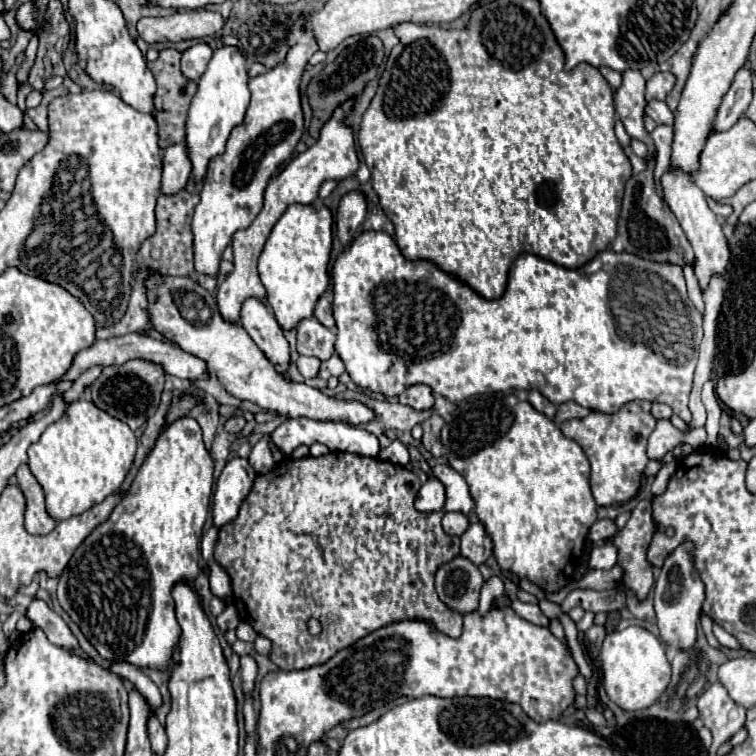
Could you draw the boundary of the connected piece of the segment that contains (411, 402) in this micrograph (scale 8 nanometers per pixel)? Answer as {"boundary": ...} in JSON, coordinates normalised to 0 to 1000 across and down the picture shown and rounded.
{"boundary":[[[549,508],[549,511],[541,511],[530,524],[528,524],[528,532],[536,534],[536,537],[544,537],[549,542],[570,542],[573,537],[573,516],[562,508]]]}

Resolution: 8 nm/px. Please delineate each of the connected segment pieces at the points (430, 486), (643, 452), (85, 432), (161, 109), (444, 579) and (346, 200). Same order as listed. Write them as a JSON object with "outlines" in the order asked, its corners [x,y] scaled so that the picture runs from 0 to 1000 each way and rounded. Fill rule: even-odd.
{"outlines":[[[[570,630],[557,643],[549,661],[549,672],[557,677],[575,677],[575,675],[586,675],[586,669],[589,669],[589,646],[575,630]]],[[[845,532],[827,534],[813,548],[782,545],[774,553],[747,556],[742,571],[766,585],[779,614],[782,614],[782,651],[792,669],[811,669],[835,661],[848,640],[851,622],[858,611],[856,606],[856,579],[866,566],[866,553],[853,545]]],[[[94,532],[78,558],[62,563],[52,585],[38,593],[38,619],[60,651],[62,680],[70,688],[102,683],[136,664],[165,638],[181,595],[176,569],[131,542],[123,532]]],[[[218,63],[210,69],[210,77],[205,82],[194,82],[197,93],[202,95],[208,106],[208,124],[205,124],[205,159],[208,159],[208,175],[210,175],[210,196],[221,196],[226,190],[234,190],[245,185],[247,177],[247,143],[253,140],[253,132],[261,122],[261,108],[247,106],[239,98],[239,69],[229,63]]],[[[602,735],[581,749],[575,759],[575,778],[581,791],[607,812],[618,812],[634,799],[634,778],[639,762],[634,751],[615,735]]],[[[478,251],[459,254],[446,275],[446,315],[454,325],[459,325],[467,312],[478,304],[480,291],[485,286],[485,259]]]]}

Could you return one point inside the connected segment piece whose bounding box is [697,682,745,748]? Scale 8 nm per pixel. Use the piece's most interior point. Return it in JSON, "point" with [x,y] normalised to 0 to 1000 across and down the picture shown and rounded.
{"point":[951,943]}

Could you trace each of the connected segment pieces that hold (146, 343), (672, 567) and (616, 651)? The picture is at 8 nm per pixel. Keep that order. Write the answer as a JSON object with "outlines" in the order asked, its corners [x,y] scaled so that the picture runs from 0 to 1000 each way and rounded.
{"outlines":[[[[168,442],[168,444],[147,444],[142,450],[126,450],[118,460],[110,460],[102,466],[94,487],[81,503],[102,503],[115,487],[123,484],[147,484],[147,481],[165,481],[168,476],[200,476],[202,481],[210,481],[218,495],[242,500],[242,503],[274,503],[274,481],[271,476],[263,476],[261,471],[253,471],[250,466],[242,466],[234,455],[226,455],[224,450],[205,450],[197,444],[184,444],[184,442]]],[[[906,717],[898,725],[893,725],[893,730],[885,733],[880,746],[874,749],[874,759],[866,770],[866,812],[872,844],[880,849],[880,854],[893,857],[898,862],[911,862],[919,854],[925,815],[933,794],[930,770],[925,767],[914,743],[914,725],[914,717]]],[[[832,828],[821,836],[808,836],[798,847],[795,857],[798,907],[803,921],[829,942],[858,937],[880,915],[888,894],[888,881],[880,868],[877,849],[853,831]]]]}

